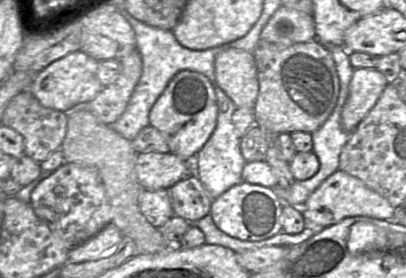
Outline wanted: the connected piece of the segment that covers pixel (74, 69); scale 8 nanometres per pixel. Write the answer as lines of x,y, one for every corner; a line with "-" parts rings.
80,50
70,53
37,73
27,90
42,106
69,113
76,105
93,100
104,88
97,78
98,62

